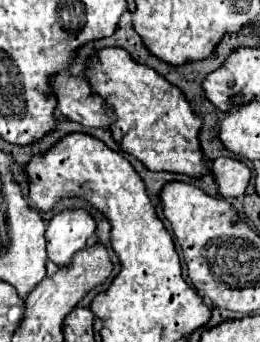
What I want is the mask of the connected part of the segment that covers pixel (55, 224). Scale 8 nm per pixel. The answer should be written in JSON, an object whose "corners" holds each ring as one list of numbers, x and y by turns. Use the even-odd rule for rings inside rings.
{"corners":[[85,208,57,212,47,226,47,258,57,266,69,264,71,256,83,250,95,236,95,220]]}

